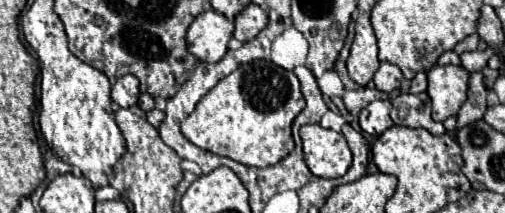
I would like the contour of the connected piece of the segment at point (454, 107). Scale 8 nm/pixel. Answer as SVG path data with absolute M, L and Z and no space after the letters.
M460 65L432 67L428 71L428 95L432 99L432 119L446 121L456 115L466 101L470 73Z

